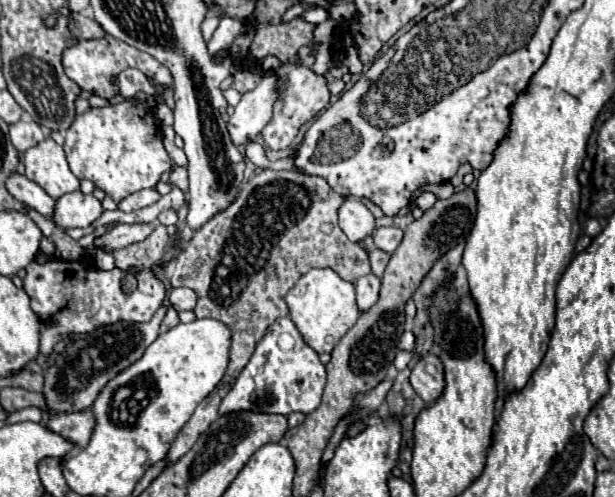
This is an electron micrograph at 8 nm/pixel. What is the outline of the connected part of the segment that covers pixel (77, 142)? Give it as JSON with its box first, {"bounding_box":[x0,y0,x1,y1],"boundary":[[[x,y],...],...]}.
{"bounding_box":[64,96,172,202],"boundary":[[[148,96],[146,104],[112,104],[106,108],[90,108],[84,114],[78,114],[74,124],[66,132],[64,152],[70,164],[70,170],[82,180],[92,180],[102,188],[114,202],[120,202],[124,196],[154,188],[164,172],[170,172],[172,160],[162,146],[160,122],[154,116],[154,108],[160,100]]]}

